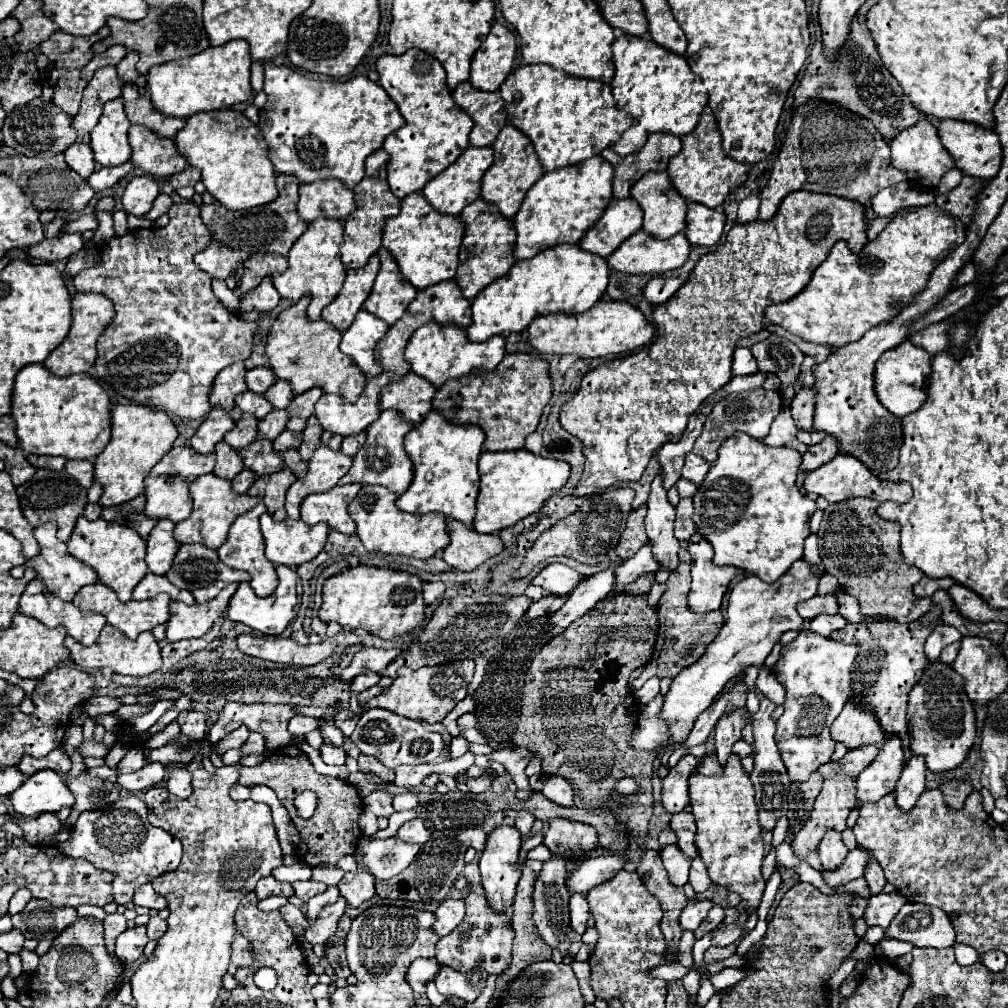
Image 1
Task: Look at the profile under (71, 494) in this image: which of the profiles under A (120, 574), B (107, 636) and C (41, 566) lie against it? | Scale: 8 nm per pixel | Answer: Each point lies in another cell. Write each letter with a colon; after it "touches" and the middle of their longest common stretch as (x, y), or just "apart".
A: touches (73, 528)
B: apart
C: touches (56, 529)

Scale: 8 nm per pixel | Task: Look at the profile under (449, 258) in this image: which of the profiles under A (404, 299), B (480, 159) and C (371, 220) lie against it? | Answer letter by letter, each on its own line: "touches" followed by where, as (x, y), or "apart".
A: touches (399, 268)
B: touches (435, 208)
C: touches (386, 219)

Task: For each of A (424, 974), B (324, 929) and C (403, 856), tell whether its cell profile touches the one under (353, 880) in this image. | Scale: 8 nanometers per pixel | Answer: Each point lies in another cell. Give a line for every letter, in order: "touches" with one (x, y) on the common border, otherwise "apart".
A: apart
B: touches (345, 899)
C: touches (372, 876)

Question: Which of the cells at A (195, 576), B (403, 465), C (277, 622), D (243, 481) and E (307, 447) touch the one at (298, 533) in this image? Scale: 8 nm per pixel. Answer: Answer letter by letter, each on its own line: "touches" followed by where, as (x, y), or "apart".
A: apart
B: apart
C: touches (286, 565)
D: apart
E: apart

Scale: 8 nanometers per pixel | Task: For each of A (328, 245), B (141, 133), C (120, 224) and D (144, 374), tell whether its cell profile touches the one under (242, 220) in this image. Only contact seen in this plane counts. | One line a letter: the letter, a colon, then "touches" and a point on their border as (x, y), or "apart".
A: touches (297, 239)
B: apart
C: apart
D: touches (205, 223)

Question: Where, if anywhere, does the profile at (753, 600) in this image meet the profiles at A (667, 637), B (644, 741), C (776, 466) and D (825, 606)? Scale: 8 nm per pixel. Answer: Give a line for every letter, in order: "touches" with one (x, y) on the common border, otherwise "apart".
A: touches (703, 652)
B: touches (669, 727)
C: touches (778, 579)
D: touches (801, 602)

